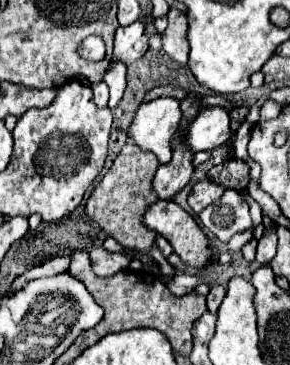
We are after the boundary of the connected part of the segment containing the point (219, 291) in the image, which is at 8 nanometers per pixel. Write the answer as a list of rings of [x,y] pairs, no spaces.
[[[213,286],[209,290],[209,294],[207,294],[207,308],[209,308],[211,314],[217,314],[217,308],[221,304],[223,296],[225,296],[225,288],[223,286]]]

